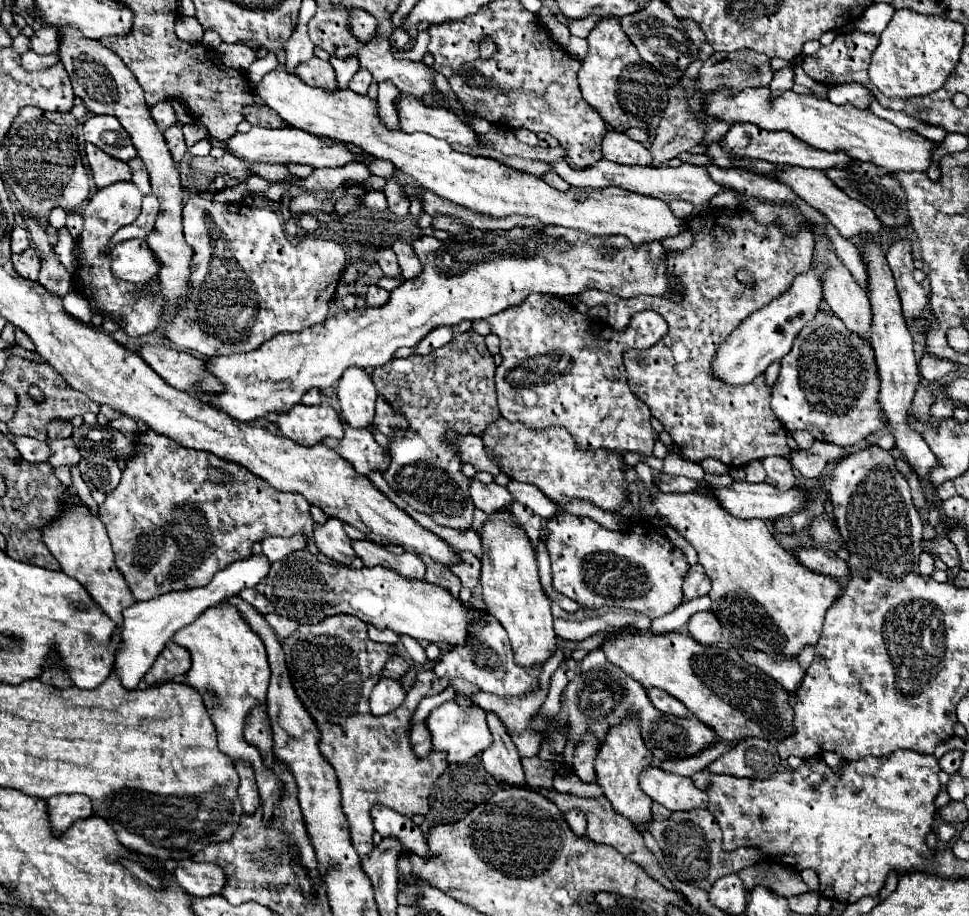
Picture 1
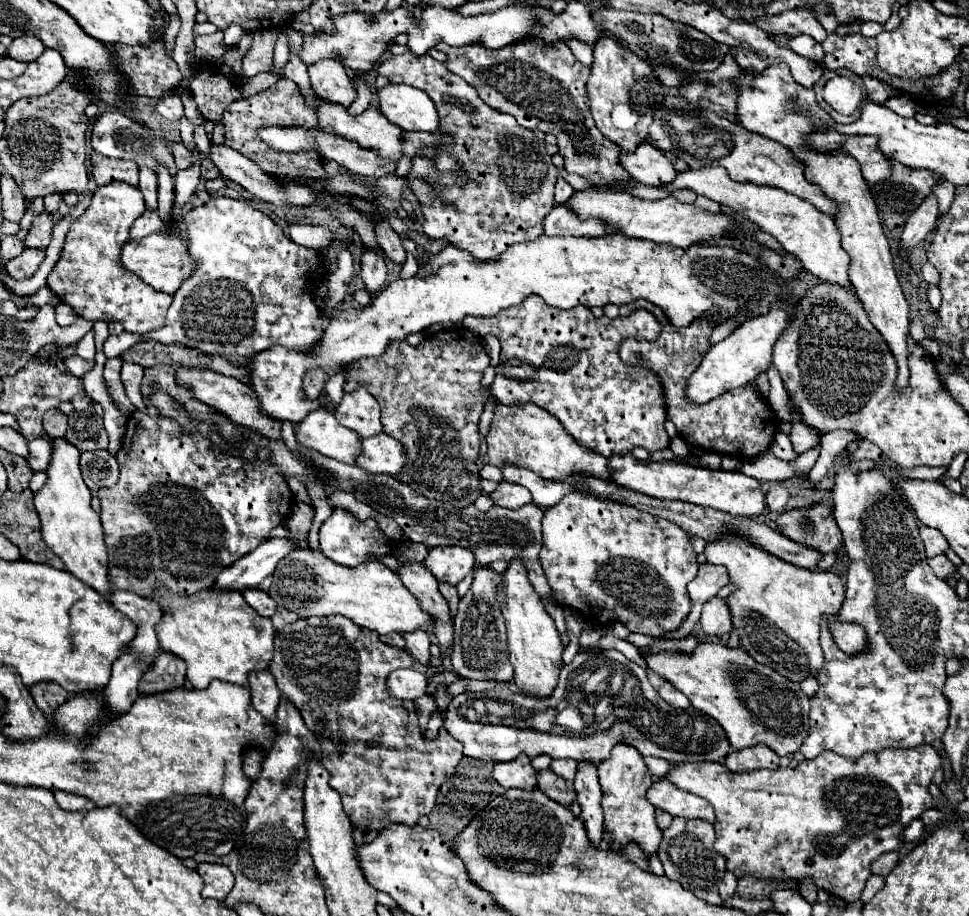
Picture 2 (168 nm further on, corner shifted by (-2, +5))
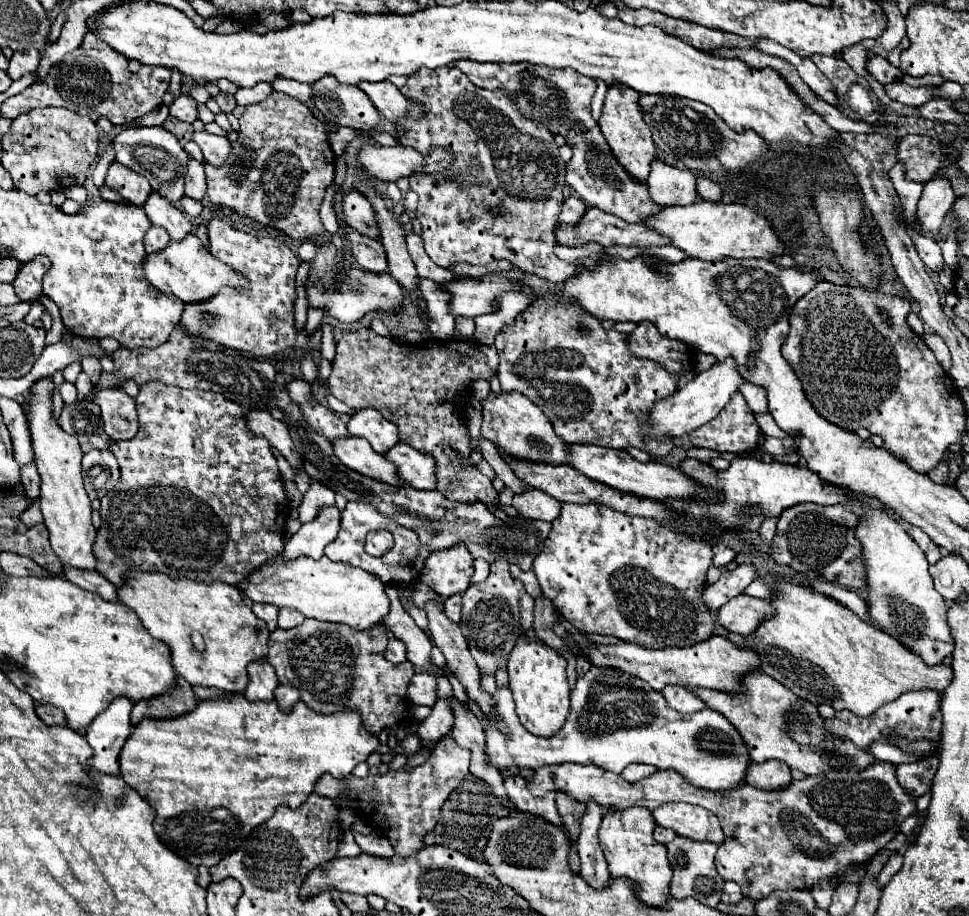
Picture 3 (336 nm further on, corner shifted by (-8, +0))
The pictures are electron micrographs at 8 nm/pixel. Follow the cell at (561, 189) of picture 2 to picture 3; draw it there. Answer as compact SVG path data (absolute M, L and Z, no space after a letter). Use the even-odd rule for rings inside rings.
M570 195L568 199L564 199L564 205L562 205L562 213L560 213L558 223L560 223L560 225L562 225L562 223L578 223L580 217L584 215L584 211L586 211L584 201Z

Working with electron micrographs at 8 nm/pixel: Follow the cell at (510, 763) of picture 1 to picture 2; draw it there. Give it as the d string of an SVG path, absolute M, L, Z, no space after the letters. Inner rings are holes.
M524 754L512 762L494 764L494 780L502 788L536 790L536 770L532 768L530 758Z

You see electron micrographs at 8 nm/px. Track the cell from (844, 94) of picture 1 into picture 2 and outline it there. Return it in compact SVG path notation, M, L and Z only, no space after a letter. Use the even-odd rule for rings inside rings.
M864 76L864 86L868 90L868 100L876 102L876 104L884 104L888 98L900 94L896 88L888 86L886 82L880 82L878 78L872 78L872 76Z

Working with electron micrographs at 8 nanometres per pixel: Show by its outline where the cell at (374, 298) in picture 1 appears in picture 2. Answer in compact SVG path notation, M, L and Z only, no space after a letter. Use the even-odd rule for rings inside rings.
M362 246L362 280L370 292L376 292L384 286L386 280L386 262L384 256Z

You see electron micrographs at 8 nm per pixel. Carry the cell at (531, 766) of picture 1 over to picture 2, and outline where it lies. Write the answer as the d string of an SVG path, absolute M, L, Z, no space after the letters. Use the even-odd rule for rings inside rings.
M540 770L538 772L538 788L548 796L552 798L554 802L562 804L562 806L570 806L574 800L576 800L576 794L574 794L574 786L572 782L556 776L552 770Z

